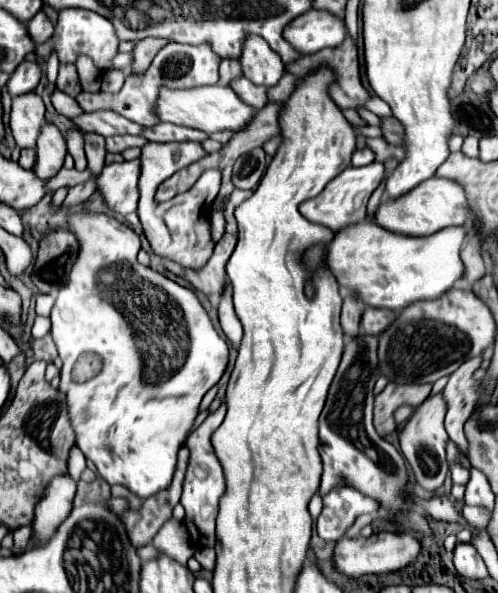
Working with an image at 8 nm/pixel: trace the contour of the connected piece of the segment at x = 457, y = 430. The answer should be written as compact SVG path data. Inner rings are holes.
M472 358L468 362L464 362L456 372L452 372L448 376L448 384L442 390L442 396L446 400L446 420L444 420L444 428L450 436L452 442L456 442L456 446L460 448L460 458L458 462L468 468L470 462L466 458L466 438L464 438L464 422L466 418L474 412L478 400L480 400L480 382L474 378L474 372L480 368L480 358Z

